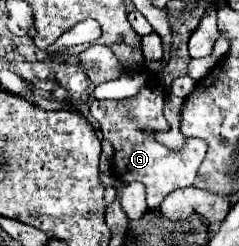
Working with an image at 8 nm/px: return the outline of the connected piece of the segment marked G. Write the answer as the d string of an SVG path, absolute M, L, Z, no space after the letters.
M150 80L134 98L128 100L94 100L90 104L90 114L100 124L104 138L114 146L114 172L122 182L142 182L146 186L146 202L150 210L160 208L162 200L174 192L176 188L192 186L196 180L196 172L206 154L206 142L198 138L188 138L182 152L172 152L166 146L154 140L156 130L170 130L168 122L162 116L166 92L158 84L158 80Z

